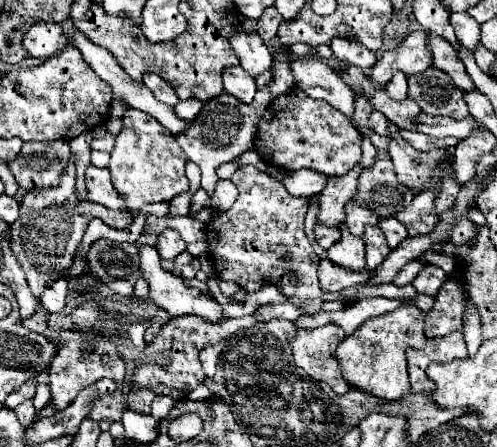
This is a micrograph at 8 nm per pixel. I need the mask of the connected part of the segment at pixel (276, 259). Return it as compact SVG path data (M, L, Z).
M239 166L231 180L239 190L239 198L229 210L215 212L215 220L209 222L207 242L217 276L237 282L247 292L259 290L263 282L273 282L281 286L293 304L303 308L303 314L321 312L323 292L317 280L319 258L303 232L307 198L289 196L279 180L255 166Z

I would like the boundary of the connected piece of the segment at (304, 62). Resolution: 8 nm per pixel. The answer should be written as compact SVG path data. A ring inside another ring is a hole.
M299 58L291 62L291 72L295 76L295 84L307 96L317 100L327 100L333 108L351 116L355 96L351 96L351 88L341 80L341 76L329 68L319 58Z

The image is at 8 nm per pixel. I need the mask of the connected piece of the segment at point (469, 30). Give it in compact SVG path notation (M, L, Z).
M457 12L457 14L451 14L449 20L455 28L459 44L465 46L467 50L475 52L475 48L481 40L481 30L479 30L479 24L475 22L475 18L469 12Z

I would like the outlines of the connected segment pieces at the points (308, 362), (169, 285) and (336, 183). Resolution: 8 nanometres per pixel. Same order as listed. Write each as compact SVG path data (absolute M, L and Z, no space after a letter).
M333 322L313 330L299 328L295 338L291 338L295 364L303 368L307 376L327 382L335 394L345 394L349 390L341 372L341 364L335 358L335 348L343 338L345 332Z
M137 246L137 254L141 258L141 276L149 282L149 298L163 310L167 310L171 316L185 316L185 314L195 314L195 316L203 316L205 320L221 320L225 314L219 306L217 300L213 300L207 294L201 294L197 288L187 288L183 284L183 276L181 274L173 274L165 268L161 268L161 256L157 252L157 248L153 246Z
M357 164L351 172L329 178L323 192L313 196L313 200L319 206L319 212L317 212L319 224L337 228L343 222L343 206L355 196L359 172L361 172L361 166Z

